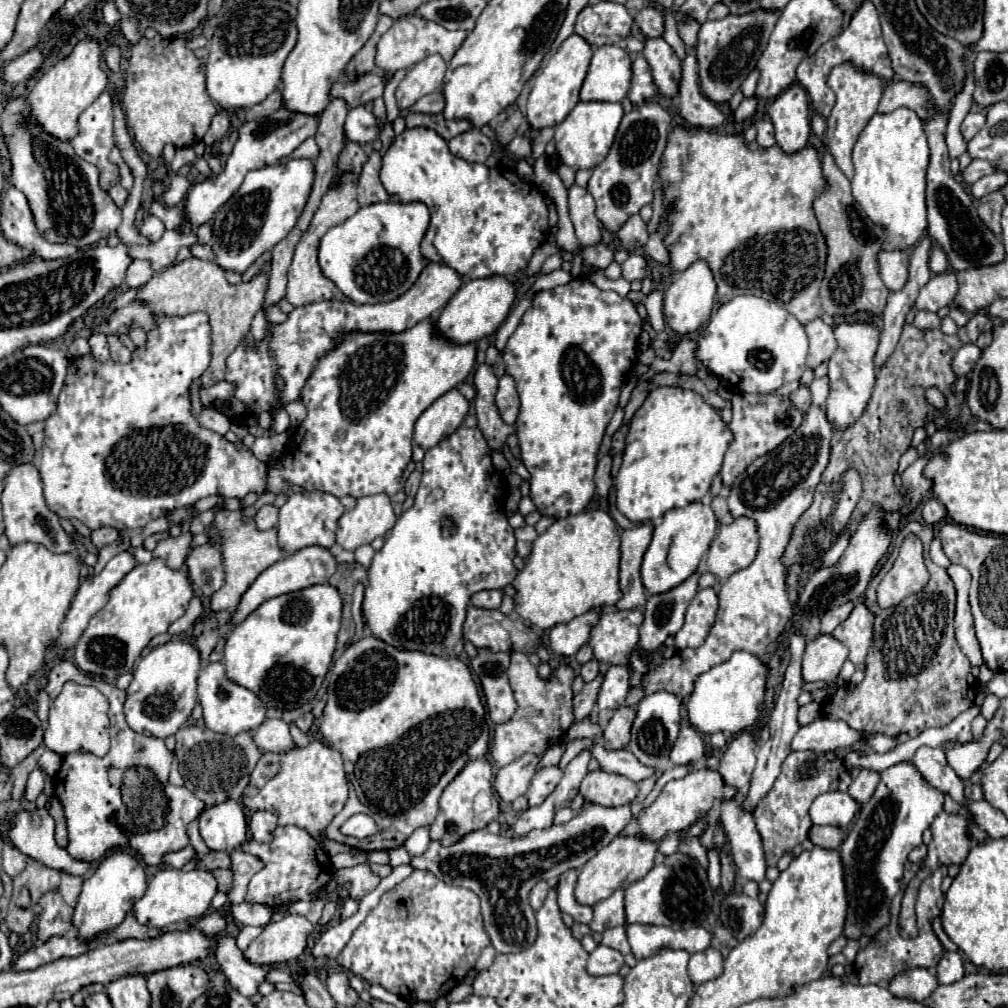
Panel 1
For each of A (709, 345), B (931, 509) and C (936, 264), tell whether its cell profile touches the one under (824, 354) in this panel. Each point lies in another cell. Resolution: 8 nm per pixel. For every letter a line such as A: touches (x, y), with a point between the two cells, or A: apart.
A: touches (808, 346)
B: apart
C: apart

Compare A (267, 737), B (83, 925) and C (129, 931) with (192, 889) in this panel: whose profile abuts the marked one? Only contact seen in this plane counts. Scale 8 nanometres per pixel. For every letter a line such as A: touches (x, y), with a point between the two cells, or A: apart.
A: apart
B: touches (141, 896)
C: touches (145, 924)

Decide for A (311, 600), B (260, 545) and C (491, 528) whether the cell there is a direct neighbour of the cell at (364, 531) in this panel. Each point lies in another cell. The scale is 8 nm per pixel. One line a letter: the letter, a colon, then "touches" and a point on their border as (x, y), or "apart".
A: apart
B: apart
C: touches (391, 528)

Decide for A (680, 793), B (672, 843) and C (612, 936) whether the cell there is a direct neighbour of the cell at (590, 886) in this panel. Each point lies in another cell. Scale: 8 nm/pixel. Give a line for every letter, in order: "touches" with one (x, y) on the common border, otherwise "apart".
A: touches (646, 839)
B: touches (656, 850)
C: apart

